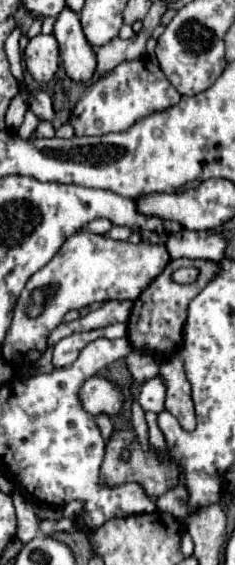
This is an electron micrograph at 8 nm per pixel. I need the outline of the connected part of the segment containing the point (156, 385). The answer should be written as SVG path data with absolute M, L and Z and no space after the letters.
M153 377L141 385L139 405L143 411L161 411L165 405L165 383L161 377Z

